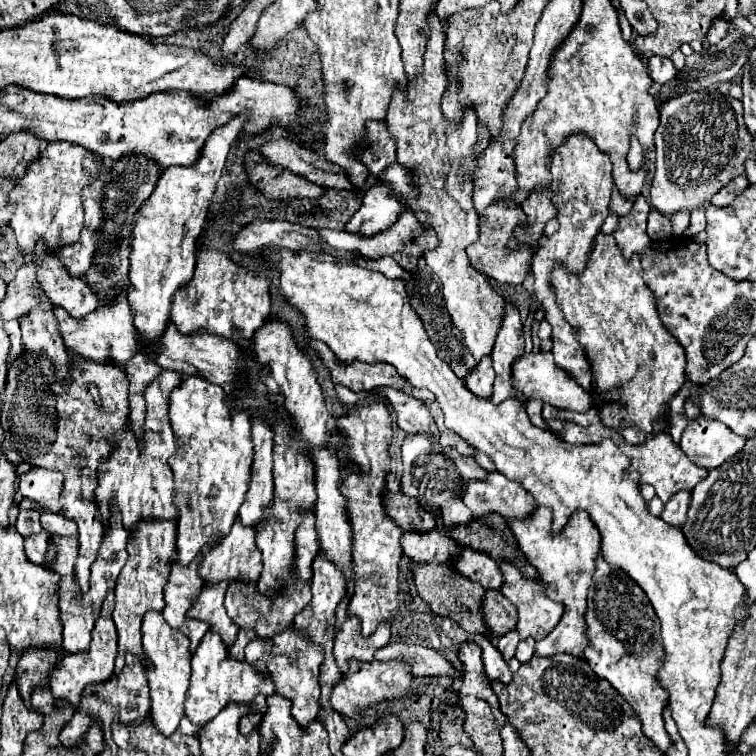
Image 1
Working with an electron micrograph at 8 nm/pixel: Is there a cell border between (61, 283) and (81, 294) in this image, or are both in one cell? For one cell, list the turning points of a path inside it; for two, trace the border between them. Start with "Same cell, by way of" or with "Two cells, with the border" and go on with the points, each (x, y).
Same cell, by way of (74, 291)

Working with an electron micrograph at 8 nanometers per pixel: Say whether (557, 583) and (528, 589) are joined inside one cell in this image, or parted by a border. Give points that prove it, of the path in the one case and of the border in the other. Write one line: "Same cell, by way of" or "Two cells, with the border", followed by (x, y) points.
Two cells, with the border (537, 641), (543, 640), (552, 632), (564, 613), (563, 604), (552, 600), (546, 594), (547, 584), (539, 577)

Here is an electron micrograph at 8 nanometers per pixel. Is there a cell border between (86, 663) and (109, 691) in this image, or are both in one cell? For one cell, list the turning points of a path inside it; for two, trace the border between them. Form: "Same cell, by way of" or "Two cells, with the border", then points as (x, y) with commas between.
Two cells, with the border (75, 709), (78, 708), (78, 706), (80, 705), (82, 694), (88, 686), (108, 682), (108, 680), (112, 679), (112, 676), (115, 673)

